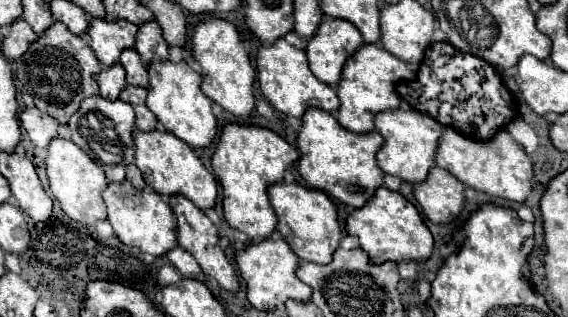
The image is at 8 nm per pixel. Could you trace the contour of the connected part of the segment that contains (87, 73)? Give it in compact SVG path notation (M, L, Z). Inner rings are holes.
M60 21L52 23L44 35L38 37L20 59L16 59L16 65L16 77L20 79L22 91L32 95L32 103L40 111L52 115L60 123L68 123L82 99L98 95L94 75L100 71L100 63L94 51L88 47L84 37L74 35Z

